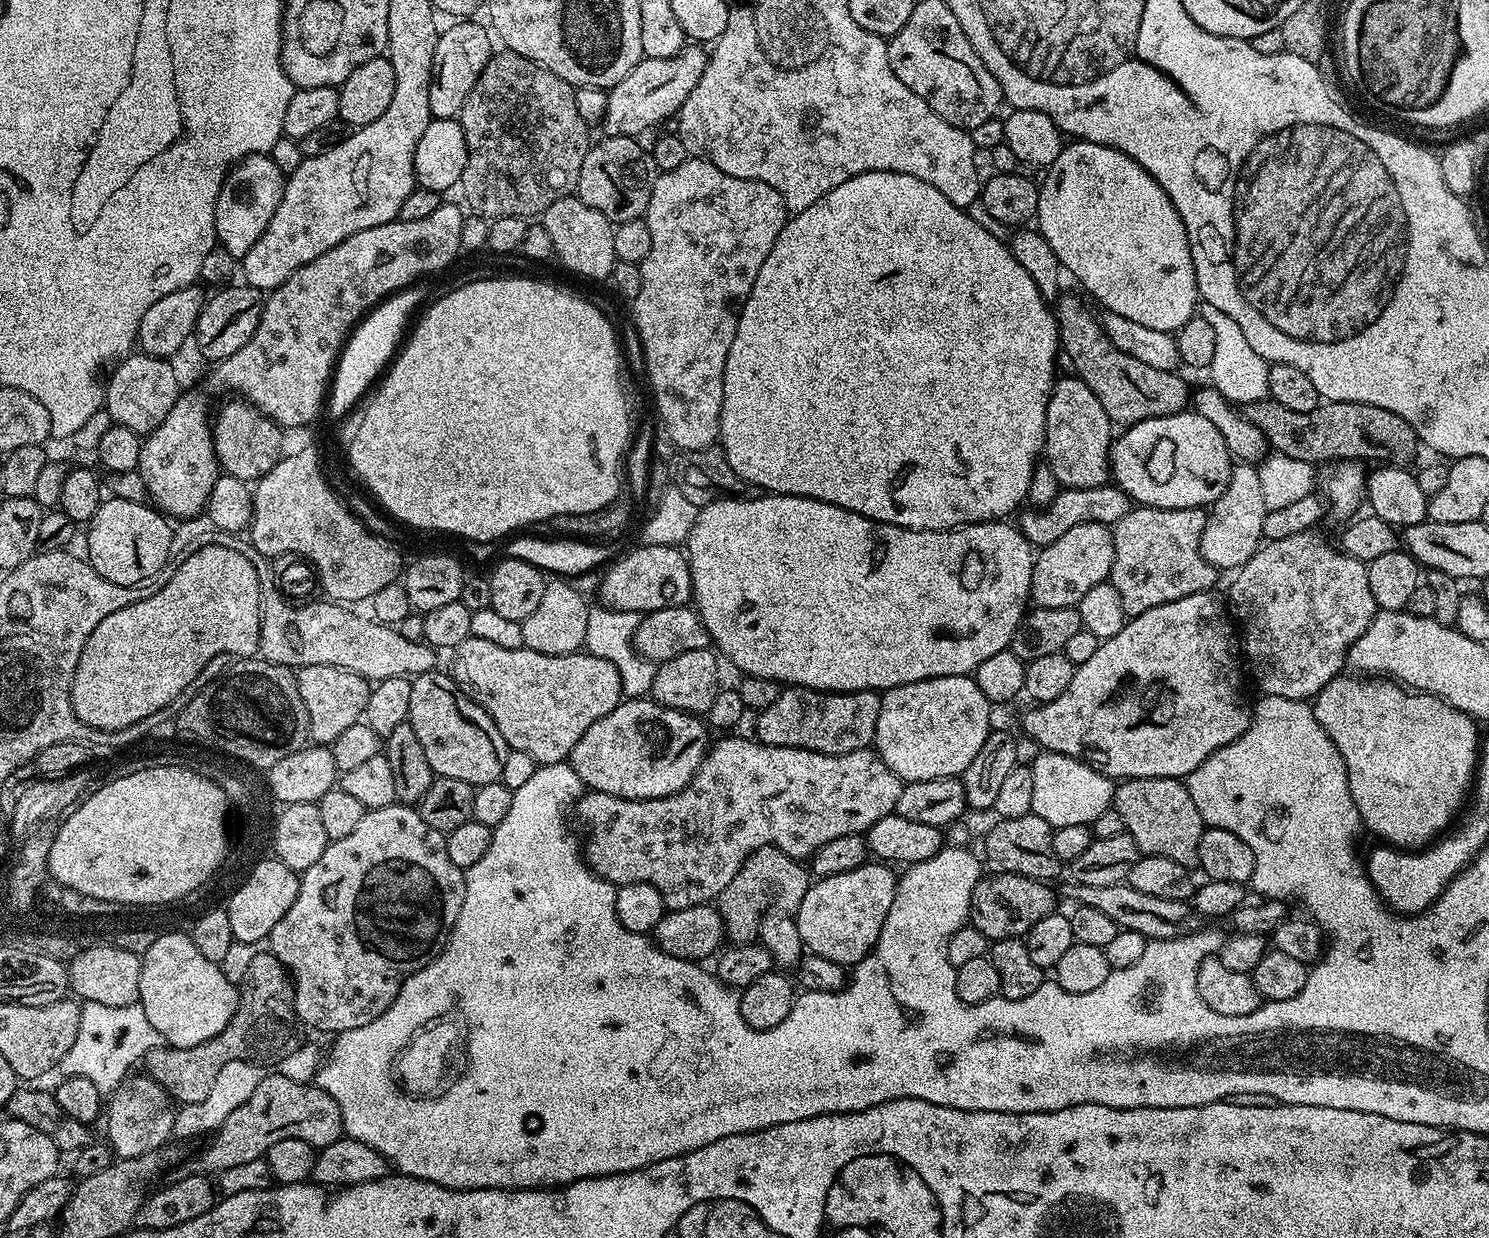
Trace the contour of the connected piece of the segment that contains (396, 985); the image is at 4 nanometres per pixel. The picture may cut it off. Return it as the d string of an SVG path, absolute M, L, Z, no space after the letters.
M399 802L365 811L362 822L358 822L358 830L352 831L346 838L331 841L326 850L322 850L322 858L318 858L314 866L302 873L298 898L294 898L294 906L290 906L286 914L282 914L282 922L274 926L270 937L271 952L288 967L288 974L292 978L292 986L296 990L296 1013L301 1025L308 1027L309 1024L320 1032L339 1034L346 1030L354 1030L358 1026L366 1026L366 1022L374 1022L374 1018L378 1018L378 1014L382 1014L382 1010L386 1010L394 1002L406 978L422 970L422 966L429 964L444 949L454 922L458 922L463 897L464 869L450 862L450 854L446 854L445 833L426 826L415 807Z

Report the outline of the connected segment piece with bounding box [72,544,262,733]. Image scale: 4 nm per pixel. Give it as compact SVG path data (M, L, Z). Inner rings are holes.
M211 544L194 554L184 556L181 561L176 569L175 567L171 569L172 577L165 584L161 583L156 591L150 594L150 598L142 598L142 602L122 606L122 610L114 610L114 614L102 618L102 622L98 622L97 628L94 629L94 634L86 638L86 646L82 646L82 654L76 661L76 673L72 679L72 705L74 714L82 722L86 722L86 726L94 726L99 733L122 731L126 726L134 726L134 722L140 722L152 714L158 714L164 707L170 706L174 698L177 698L182 690L186 690L186 686L190 686L191 680L202 671L202 666L206 666L206 662L210 662L218 654L230 654L233 658L252 658L261 651L260 583L254 566L250 566L250 558L238 554L238 550L230 550L221 544Z

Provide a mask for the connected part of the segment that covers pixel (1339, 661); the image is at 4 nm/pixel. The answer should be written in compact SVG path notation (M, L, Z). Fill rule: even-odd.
M1311 530L1302 534L1294 534L1290 538L1278 538L1261 543L1260 549L1252 555L1240 569L1235 573L1232 585L1228 588L1228 600L1232 603L1232 612L1240 619L1244 629L1240 632L1240 640L1244 643L1244 656L1248 659L1248 668L1252 671L1252 680L1266 696L1277 696L1278 698L1294 698L1295 700L1311 701L1331 682L1334 677L1341 675L1345 667L1348 651L1354 642L1366 634L1370 622L1377 614L1374 594L1370 594L1370 578L1368 570L1361 560L1350 558L1345 552L1332 548L1319 536L1319 531Z

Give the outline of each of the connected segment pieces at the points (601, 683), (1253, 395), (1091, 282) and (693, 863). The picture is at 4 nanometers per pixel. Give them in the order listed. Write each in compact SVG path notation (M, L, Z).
M469 636L466 642L454 649L451 656L450 675L456 685L470 699L484 707L486 714L490 714L490 718L495 720L511 751L530 754L530 758L534 758L538 766L567 761L578 738L582 738L582 734L586 734L586 730L590 730L590 726L594 726L598 718L617 708L622 699L616 667L606 662L606 658L591 656L587 650L571 652L565 656L547 656L525 647L502 650L502 646L494 646L494 642Z
M1201 303L1198 314L1202 318L1206 318L1206 322L1210 322L1210 327L1214 330L1214 362L1210 362L1210 366L1206 369L1207 375L1212 375L1211 387L1220 391L1236 406L1269 399L1269 361L1254 354L1254 346L1250 346L1250 342L1246 342L1246 334L1242 334L1242 326L1238 326L1238 322L1234 322L1234 318L1230 318L1230 314L1222 314L1222 310L1218 310L1218 306Z
M1081 139L1065 143L1064 149L1058 154L1058 158L1054 158L1054 162L1043 173L1043 176L1044 181L1041 179L1038 184L1040 197L1038 198L1035 223L1038 225L1038 231L1046 238L1046 242L1050 242L1050 250L1054 250L1054 254L1058 254L1061 269L1067 275L1069 272L1085 288L1083 291L1089 297L1092 295L1101 304L1101 309L1104 312L1122 314L1122 318L1130 318L1142 326L1150 326L1150 330L1176 333L1197 311L1198 293L1196 290L1196 267L1192 261L1192 244L1188 241L1186 226L1182 222L1178 210L1174 210L1166 190L1162 190L1162 186L1158 186L1155 178L1146 170L1142 170L1142 166L1138 166L1138 162L1134 162L1134 158L1122 154L1117 148Z
M733 734L725 736L727 736L725 740L720 740L717 744L715 741L709 747L708 753L704 756L704 761L698 766L698 770L690 783L682 790L678 790L669 796L654 798L653 800L627 800L626 798L618 798L601 792L585 791L584 795L576 801L574 812L575 815L580 815L580 820L584 823L584 832L588 835L588 841L585 839L582 844L582 855L588 867L597 876L604 880L609 880L611 884L617 886L633 884L634 882L646 882L650 886L654 886L654 890L658 890L658 894L662 896L664 907L668 910L685 908L686 906L698 906L699 904L715 901L720 892L726 890L730 878L734 878L734 874L738 874L742 862L746 862L746 858L750 853L762 846L774 846L778 850L790 854L795 860L804 862L811 858L819 848L826 846L826 842L831 842L833 838L842 838L842 834L854 834L855 832L867 833L868 828L874 826L874 822L878 822L882 818L895 813L902 781L900 777L894 774L894 770L890 770L890 766L886 766L886 762L882 762L880 755L871 747L859 748L845 756L827 756L821 752L814 752L811 748L770 746L769 744L760 743L757 739L743 740Z

